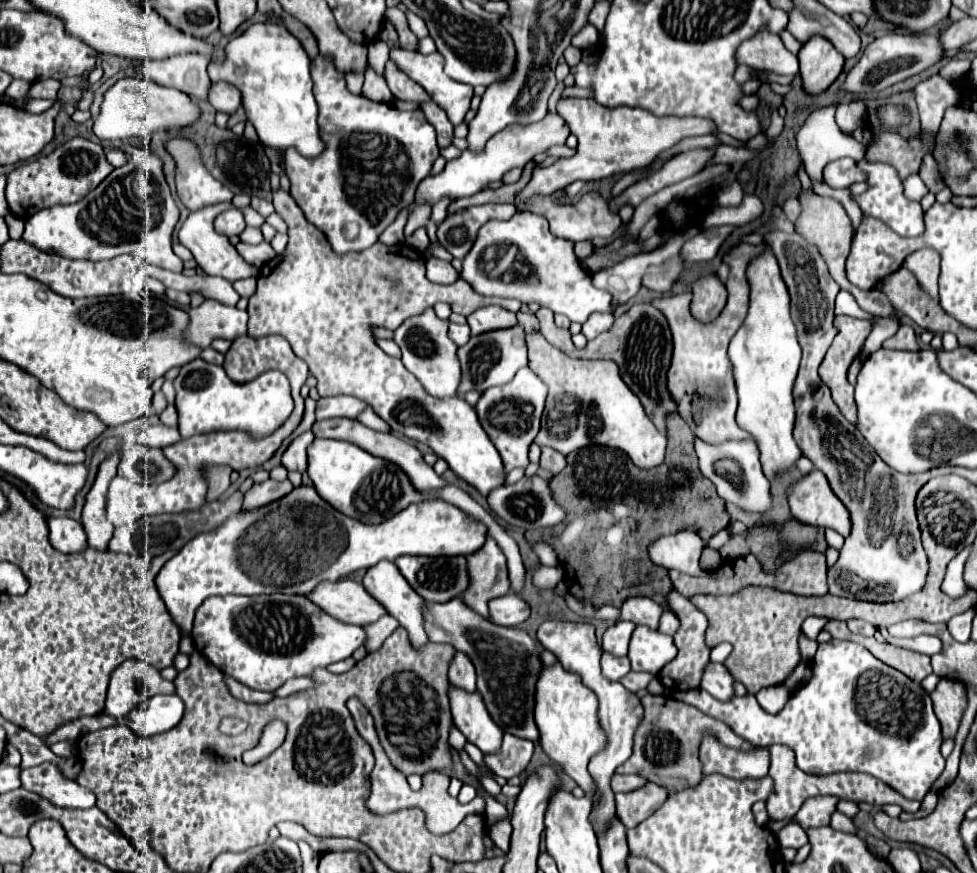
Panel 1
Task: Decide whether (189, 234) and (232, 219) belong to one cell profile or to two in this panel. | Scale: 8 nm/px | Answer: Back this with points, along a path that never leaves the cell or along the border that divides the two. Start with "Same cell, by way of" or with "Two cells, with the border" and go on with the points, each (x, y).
Two cells, with the border (229, 237), (219, 234), (214, 229), (214, 221), (215, 218), (217, 218), (217, 216), (221, 212), (226, 212), (227, 210), (233, 209), (234, 207)

